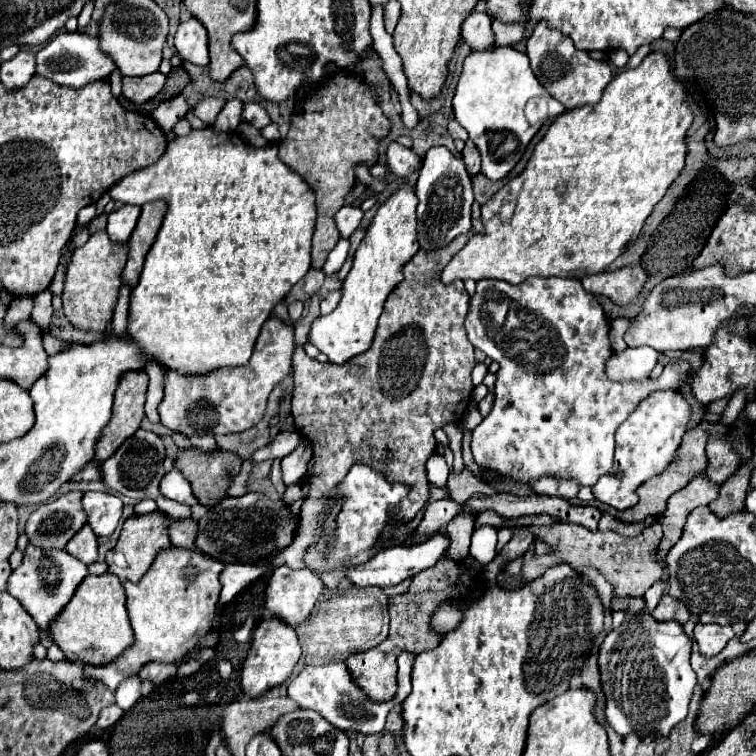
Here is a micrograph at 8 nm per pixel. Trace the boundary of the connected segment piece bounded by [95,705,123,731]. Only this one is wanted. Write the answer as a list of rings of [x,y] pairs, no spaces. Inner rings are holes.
[[[109,705],[109,707],[105,707],[105,709],[101,711],[99,721],[95,723],[95,727],[97,727],[99,731],[105,731],[105,729],[111,727],[121,715],[123,715],[123,709],[121,709],[121,707],[117,707],[117,705]]]

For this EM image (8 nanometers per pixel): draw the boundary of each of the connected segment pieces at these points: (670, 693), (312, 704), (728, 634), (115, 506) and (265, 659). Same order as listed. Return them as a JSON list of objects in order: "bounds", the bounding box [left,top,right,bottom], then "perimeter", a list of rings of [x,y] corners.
[{"bounds":[599,613,697,737],"perimeter":[[[649,613],[629,615],[619,629],[611,631],[599,647],[599,673],[601,687],[605,693],[605,719],[615,729],[617,735],[627,737],[631,733],[645,737],[667,737],[671,729],[687,717],[687,705],[691,693],[697,685],[695,671],[689,663],[691,657],[691,639],[683,633],[683,627],[675,621],[659,623]]]},{"bounds":[289,663,393,735],"perimeter":[[[329,663],[321,667],[303,667],[301,673],[289,683],[289,699],[293,699],[299,707],[313,709],[321,717],[325,717],[331,725],[335,725],[341,731],[357,731],[363,735],[377,735],[385,727],[385,717],[389,709],[393,707],[393,701],[389,703],[377,703],[371,697],[367,697],[353,681],[349,669],[345,663]]]},{"bounds":[695,625,735,657],"perimeter":[[[695,625],[695,641],[703,657],[715,657],[735,637],[731,627],[721,625]]]},{"bounds":[83,491,123,537],"perimeter":[[[87,491],[83,497],[83,509],[87,513],[89,525],[97,537],[107,537],[115,531],[121,513],[123,501],[117,495],[101,493],[101,491]]]},{"bounds":[243,615,301,697],"perimeter":[[[275,615],[265,617],[253,633],[251,649],[249,649],[249,655],[243,665],[243,691],[249,693],[251,697],[259,697],[261,693],[269,691],[271,687],[281,685],[291,675],[299,657],[301,657],[301,647],[299,647],[295,629],[289,627],[283,619],[279,619]]]}]

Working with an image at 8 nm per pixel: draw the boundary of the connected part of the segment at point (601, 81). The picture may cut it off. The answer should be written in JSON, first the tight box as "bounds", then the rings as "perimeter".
{"bounds":[527,21,613,109],"perimeter":[[[541,21],[533,35],[527,39],[527,57],[531,61],[531,69],[537,75],[539,83],[559,101],[565,109],[581,107],[587,103],[597,103],[601,99],[603,89],[613,79],[611,65],[603,61],[595,61],[587,51],[581,51],[573,45],[573,41],[557,29],[551,29],[545,21]]]}

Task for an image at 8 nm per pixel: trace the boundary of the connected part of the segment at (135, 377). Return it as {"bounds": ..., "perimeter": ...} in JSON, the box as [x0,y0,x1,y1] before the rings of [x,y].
{"bounds":[93,371,149,461],"perimeter":[[[145,371],[125,373],[125,377],[121,377],[121,385],[115,393],[113,417],[109,425],[105,425],[105,429],[101,431],[101,437],[97,439],[95,445],[95,455],[93,455],[95,461],[109,459],[119,449],[119,445],[139,429],[145,417],[143,405],[145,405],[147,385],[149,385],[149,377]]]}

